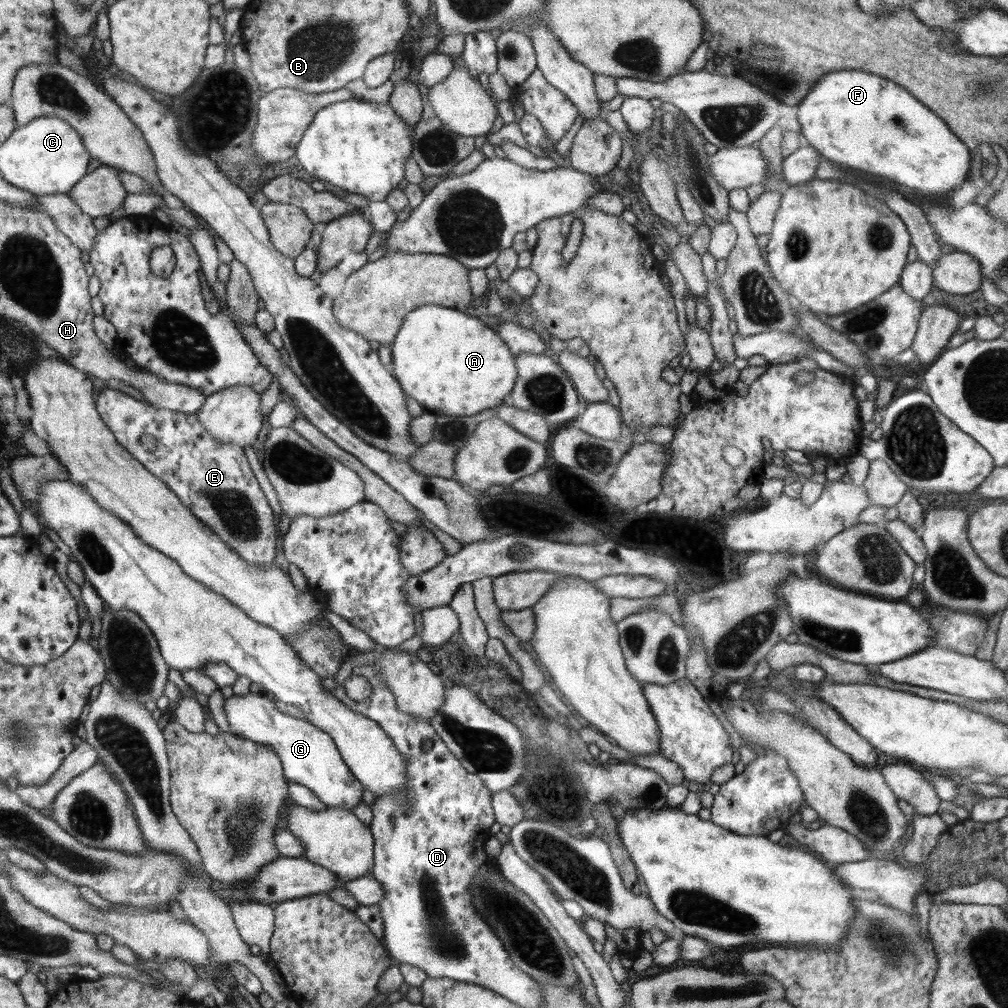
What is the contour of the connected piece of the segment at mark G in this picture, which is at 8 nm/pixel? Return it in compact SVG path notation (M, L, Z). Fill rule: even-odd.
M248 693L225 699L226 720L232 730L258 744L267 744L281 760L288 781L309 788L324 805L332 808L353 809L362 803L363 784L350 772L342 760L333 738L306 719L296 718L277 709L275 701L265 693Z

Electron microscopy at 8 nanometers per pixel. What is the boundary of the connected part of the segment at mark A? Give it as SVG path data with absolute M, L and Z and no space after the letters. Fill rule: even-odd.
M425 304L410 311L391 345L394 377L400 383L403 393L420 403L425 411L446 416L474 416L484 410L496 410L514 390L517 367L514 354L494 328L477 317L467 315L458 309Z

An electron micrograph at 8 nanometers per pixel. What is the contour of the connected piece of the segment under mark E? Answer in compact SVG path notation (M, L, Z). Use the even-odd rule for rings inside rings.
M109 387L96 396L95 403L100 418L112 431L115 439L138 462L141 462L148 472L160 479L166 487L182 501L182 504L200 519L206 526L219 536L236 554L246 562L254 562L260 566L270 566L276 558L276 540L279 540L279 532L274 525L273 511L257 482L245 450L237 444L224 444L215 439L196 415L184 412L175 412L166 408L154 408L148 402L140 402L124 394L120 390L112 390ZM149 434L156 440L156 449L146 451L140 445L140 437Z

